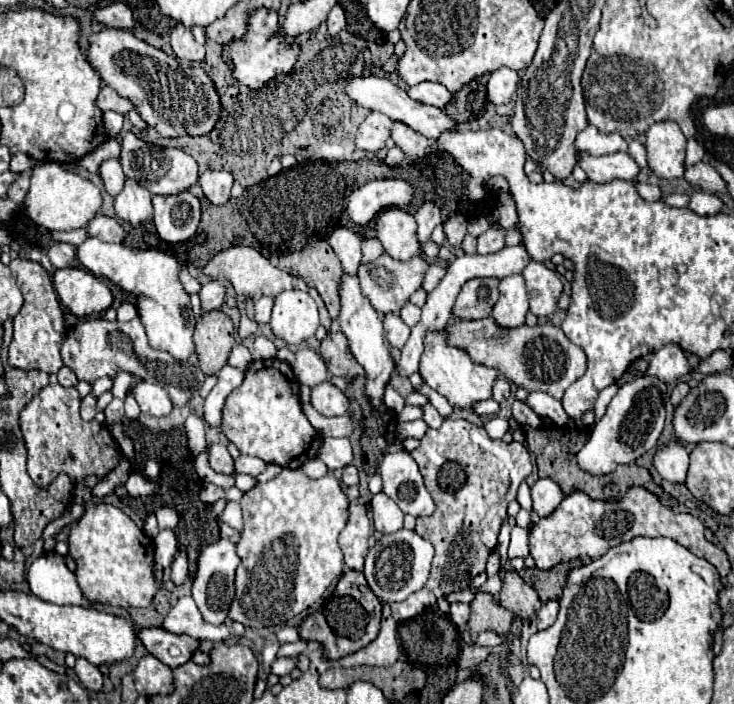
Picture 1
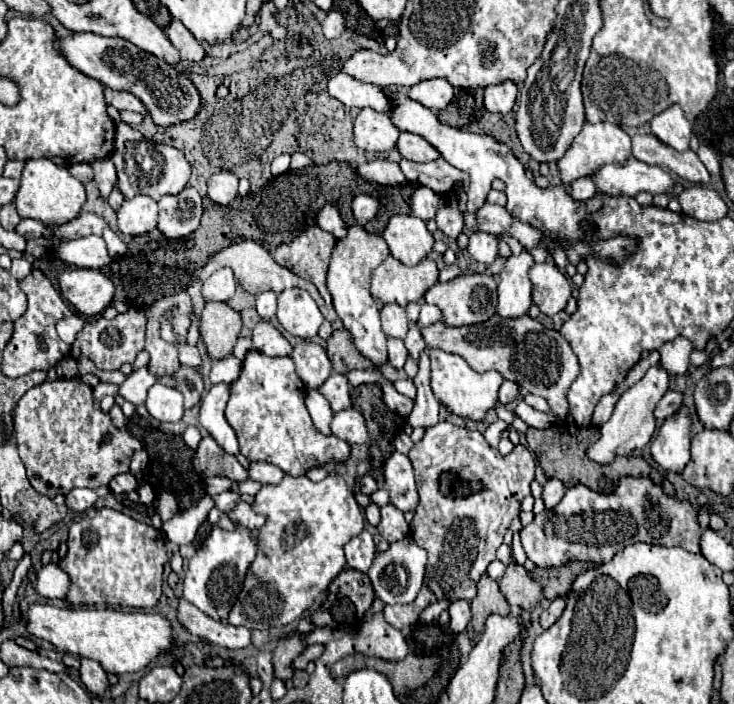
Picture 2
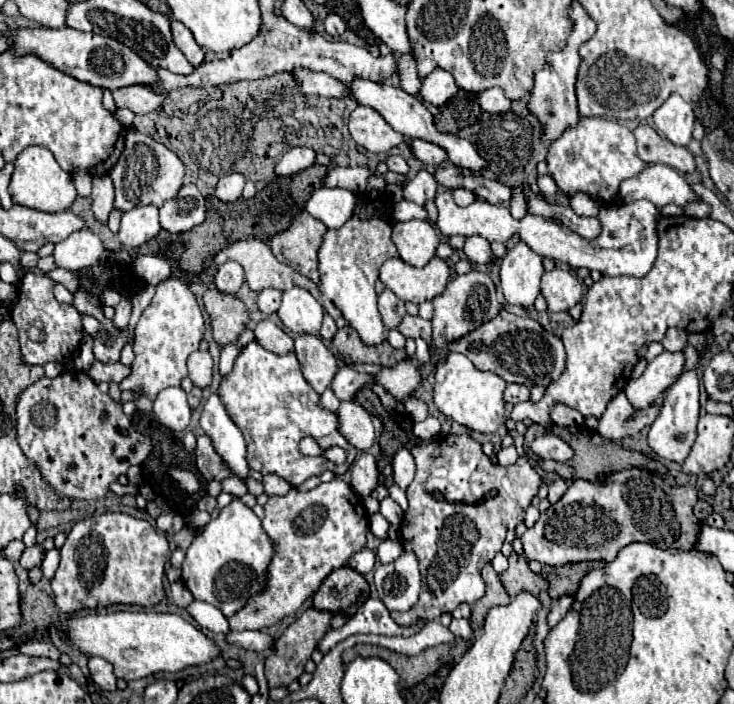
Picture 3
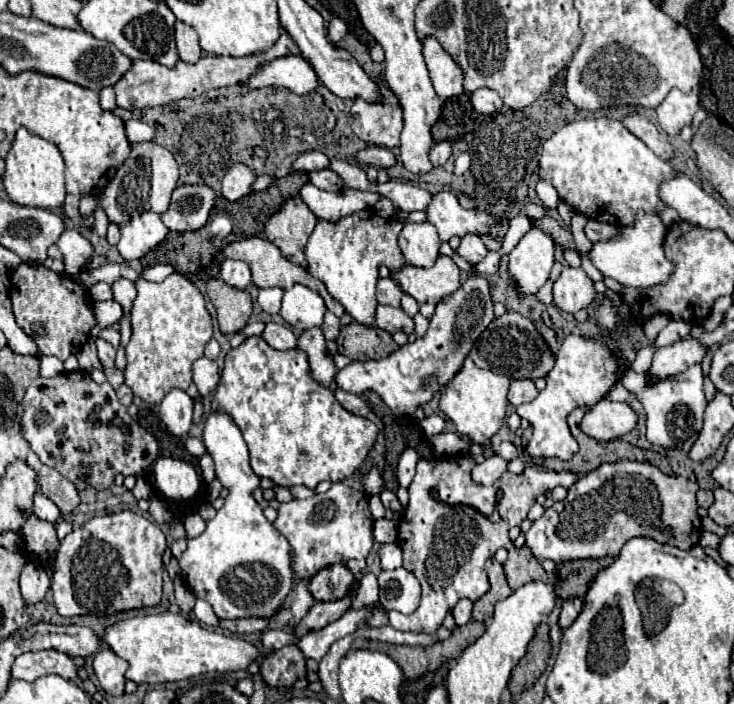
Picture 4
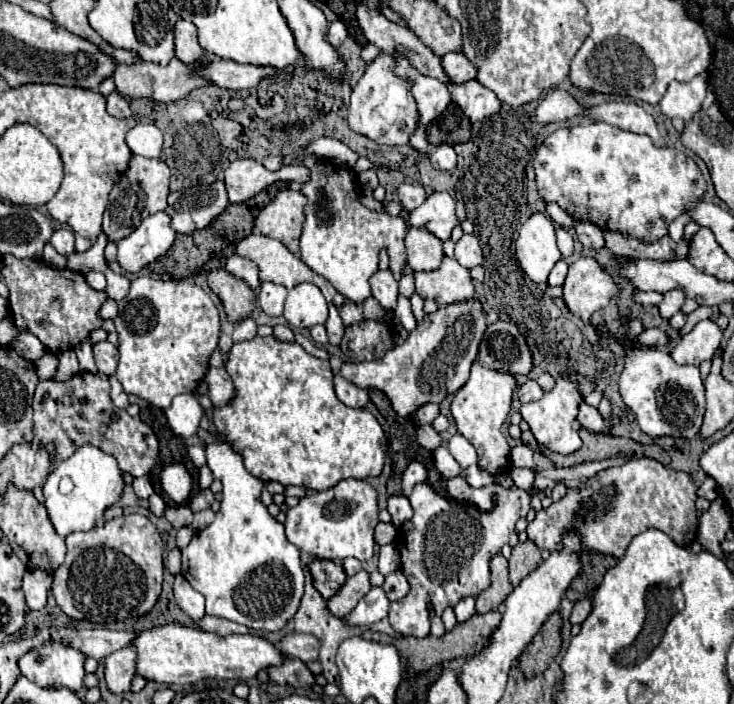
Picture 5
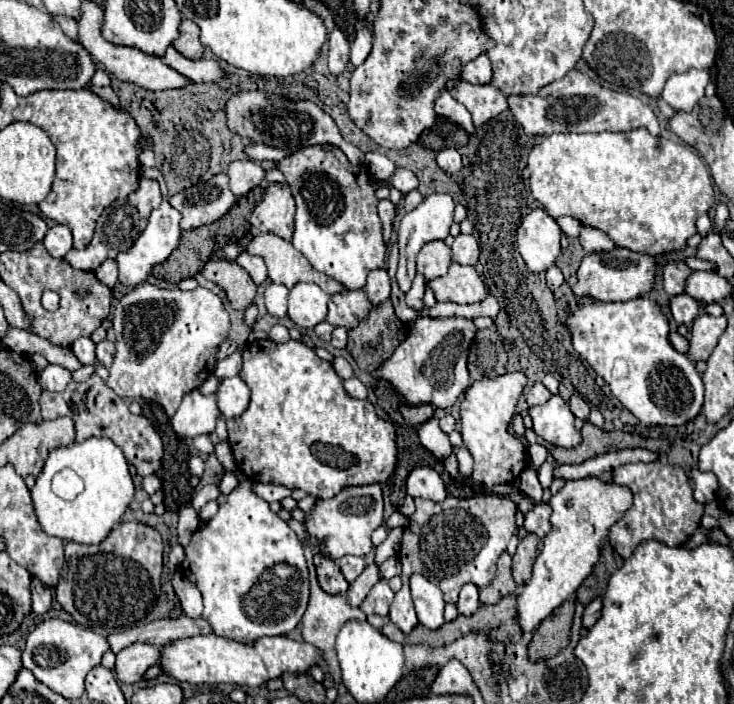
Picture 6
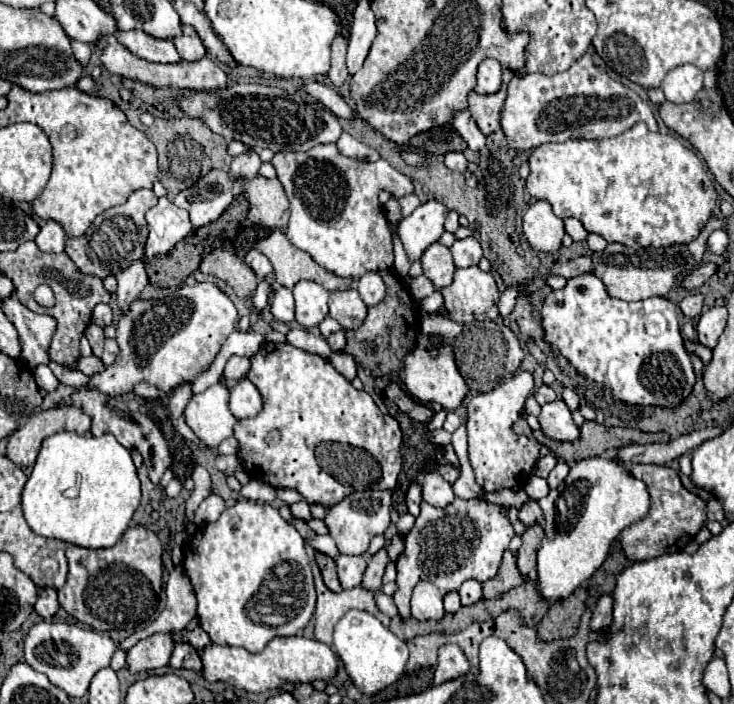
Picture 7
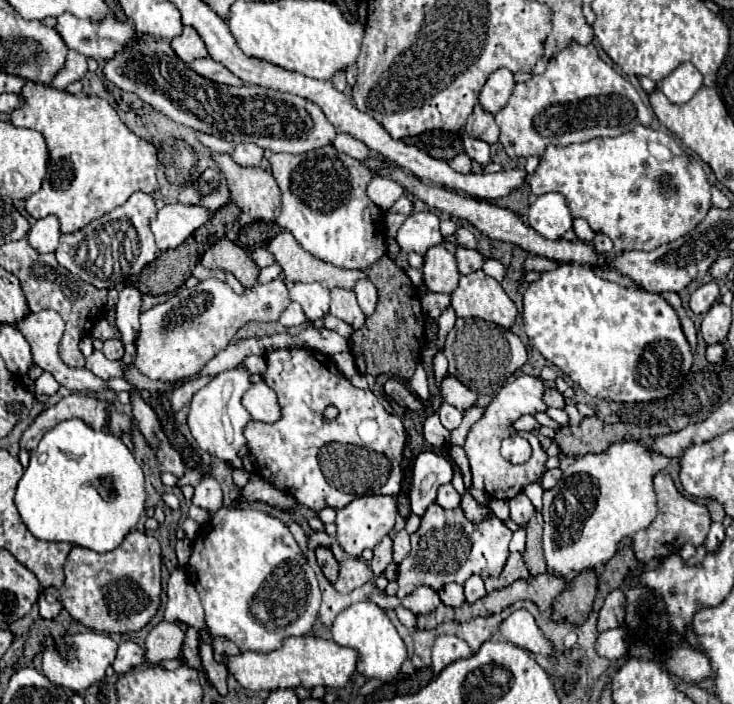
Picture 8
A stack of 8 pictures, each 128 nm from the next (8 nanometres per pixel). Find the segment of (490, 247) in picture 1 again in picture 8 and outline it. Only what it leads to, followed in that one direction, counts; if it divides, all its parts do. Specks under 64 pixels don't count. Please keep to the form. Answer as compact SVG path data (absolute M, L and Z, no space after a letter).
M456 246L456 262L458 262L458 270L460 274L470 274L474 270L480 270L484 264L484 258L478 250L472 248L464 248L464 246Z

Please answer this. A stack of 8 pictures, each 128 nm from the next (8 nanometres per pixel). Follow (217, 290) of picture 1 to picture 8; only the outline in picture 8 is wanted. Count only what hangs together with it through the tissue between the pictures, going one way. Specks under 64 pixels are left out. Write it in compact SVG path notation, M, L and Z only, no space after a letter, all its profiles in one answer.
M256 248L256 250L250 254L250 258L258 264L258 268L266 268L266 266L274 264L274 256L272 256L266 248Z

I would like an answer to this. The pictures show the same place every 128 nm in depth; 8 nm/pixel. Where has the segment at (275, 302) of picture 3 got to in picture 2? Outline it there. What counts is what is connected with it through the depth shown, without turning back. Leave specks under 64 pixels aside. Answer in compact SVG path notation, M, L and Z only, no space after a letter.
M262 292L256 296L256 310L262 320L270 320L276 314L276 294L274 292Z

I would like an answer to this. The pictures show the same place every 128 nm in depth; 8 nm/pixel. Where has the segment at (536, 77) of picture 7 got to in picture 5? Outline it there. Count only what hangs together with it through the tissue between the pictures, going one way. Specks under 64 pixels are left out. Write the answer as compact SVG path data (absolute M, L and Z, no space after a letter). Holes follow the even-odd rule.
M552 90L544 96L544 100L536 108L534 116L540 124L550 124L550 122L574 118L580 112L582 112L582 108L566 90ZM610 102L604 106L598 106L594 110L588 112L594 120L602 120L608 122L616 128L634 132L634 134L646 134L650 136L650 140L654 142L654 146L666 146L666 140L662 138L662 134L656 128L656 122L650 114L644 112L644 108L640 108L634 102Z

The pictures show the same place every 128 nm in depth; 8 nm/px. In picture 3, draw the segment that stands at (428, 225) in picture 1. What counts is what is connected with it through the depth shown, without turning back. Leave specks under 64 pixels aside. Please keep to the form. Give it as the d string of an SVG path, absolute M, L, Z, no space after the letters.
M420 170L404 188L402 188L402 194L404 194L404 200L410 200L418 206L426 206L428 202L432 202L436 198L436 180L432 178L430 172L426 170Z

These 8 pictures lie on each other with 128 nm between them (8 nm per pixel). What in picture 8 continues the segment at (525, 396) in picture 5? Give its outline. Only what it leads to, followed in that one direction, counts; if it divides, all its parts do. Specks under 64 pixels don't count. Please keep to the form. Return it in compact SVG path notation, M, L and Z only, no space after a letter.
M546 388L546 392L544 392L542 400L544 400L544 404L546 404L546 406L564 408L564 398L562 398L562 394L560 394L558 390L550 390L550 388Z

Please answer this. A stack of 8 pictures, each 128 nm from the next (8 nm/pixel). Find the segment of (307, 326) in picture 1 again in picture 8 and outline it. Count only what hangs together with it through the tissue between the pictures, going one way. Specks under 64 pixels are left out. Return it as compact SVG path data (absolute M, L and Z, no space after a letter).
M296 282L290 288L290 300L298 302L310 322L316 322L318 318L324 318L328 314L328 304L330 304L330 290L320 286L318 282L312 284L302 284Z

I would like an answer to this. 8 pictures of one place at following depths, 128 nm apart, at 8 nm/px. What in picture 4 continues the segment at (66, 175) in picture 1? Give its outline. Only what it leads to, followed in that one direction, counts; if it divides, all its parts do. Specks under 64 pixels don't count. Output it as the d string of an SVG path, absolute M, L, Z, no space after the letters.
M20 128L6 156L6 172L2 176L2 184L10 200L20 206L38 206L46 210L60 208L66 198L64 160L60 156L60 150L52 142L30 134L26 128Z

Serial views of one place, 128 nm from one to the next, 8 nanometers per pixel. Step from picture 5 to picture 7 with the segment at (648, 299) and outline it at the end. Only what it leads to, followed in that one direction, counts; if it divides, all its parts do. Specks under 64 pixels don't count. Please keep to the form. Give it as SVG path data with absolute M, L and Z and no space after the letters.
M690 294L686 296L682 302L680 302L680 310L686 318L696 318L702 310L702 302L704 302L704 296L702 294Z

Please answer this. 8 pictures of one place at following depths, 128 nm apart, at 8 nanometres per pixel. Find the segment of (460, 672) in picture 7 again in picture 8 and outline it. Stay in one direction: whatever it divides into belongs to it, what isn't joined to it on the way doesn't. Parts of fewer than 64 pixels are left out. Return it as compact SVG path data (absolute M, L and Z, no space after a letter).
M438 636L432 648L432 670L438 676L452 662L470 658L470 656L472 656L470 648L458 636Z

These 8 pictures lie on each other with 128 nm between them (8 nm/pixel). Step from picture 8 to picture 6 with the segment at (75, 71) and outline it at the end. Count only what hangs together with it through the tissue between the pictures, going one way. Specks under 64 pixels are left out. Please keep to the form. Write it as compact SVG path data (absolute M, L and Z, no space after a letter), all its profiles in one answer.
M52 14L52 18L62 26L64 34L66 34L68 38L72 38L72 40L78 38L78 26L76 26L76 22L74 22L72 18L68 18L68 16L60 16L60 14Z

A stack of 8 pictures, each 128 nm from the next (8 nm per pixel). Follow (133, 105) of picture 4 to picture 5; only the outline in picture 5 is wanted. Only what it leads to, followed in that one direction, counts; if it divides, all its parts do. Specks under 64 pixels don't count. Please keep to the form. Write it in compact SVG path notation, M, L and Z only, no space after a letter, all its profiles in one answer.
M174 58L170 64L160 66L154 62L132 62L132 64L120 64L118 70L114 72L114 84L116 84L116 92L124 98L146 98L146 100L154 100L154 102L162 102L162 104L170 104L176 102L180 98L186 98L192 90L196 88L204 88L210 86L212 82L204 76L204 68L208 66L208 62L194 62L194 64L184 64L178 58Z

